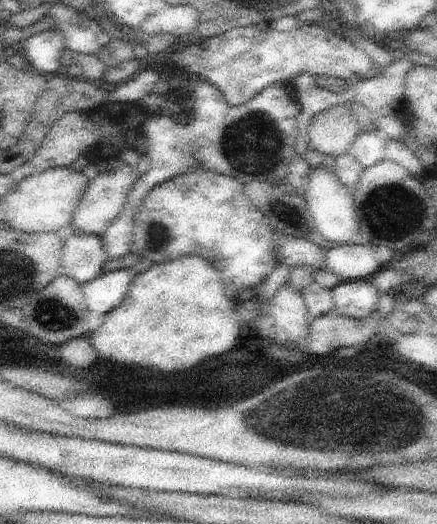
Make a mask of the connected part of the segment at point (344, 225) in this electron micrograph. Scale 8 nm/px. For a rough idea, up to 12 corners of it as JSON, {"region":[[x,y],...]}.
{"region":[[326,167],[310,171],[304,203],[324,241],[360,233],[352,193]]}

